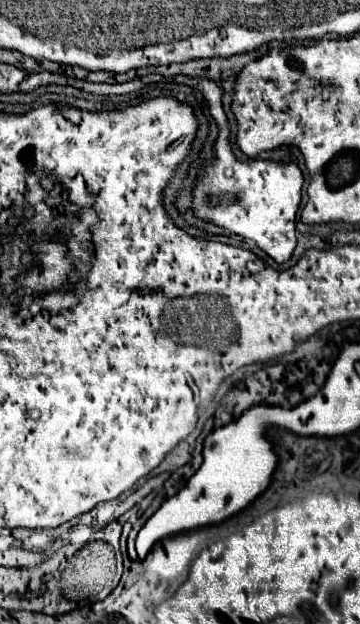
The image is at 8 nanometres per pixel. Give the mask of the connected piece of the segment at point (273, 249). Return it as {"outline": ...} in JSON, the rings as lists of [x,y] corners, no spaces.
{"outline":[[[190,78],[190,86],[198,88],[208,104],[210,112],[220,126],[220,136],[216,140],[216,158],[218,162],[198,180],[194,190],[194,212],[198,218],[214,222],[226,228],[232,234],[254,240],[270,258],[278,264],[286,262],[296,246],[296,228],[294,218],[302,200],[302,184],[304,176],[296,162],[272,162],[272,160],[252,160],[240,162],[230,148],[230,124],[226,112],[222,108],[224,90],[216,86],[216,82],[208,82],[208,78]]]}

